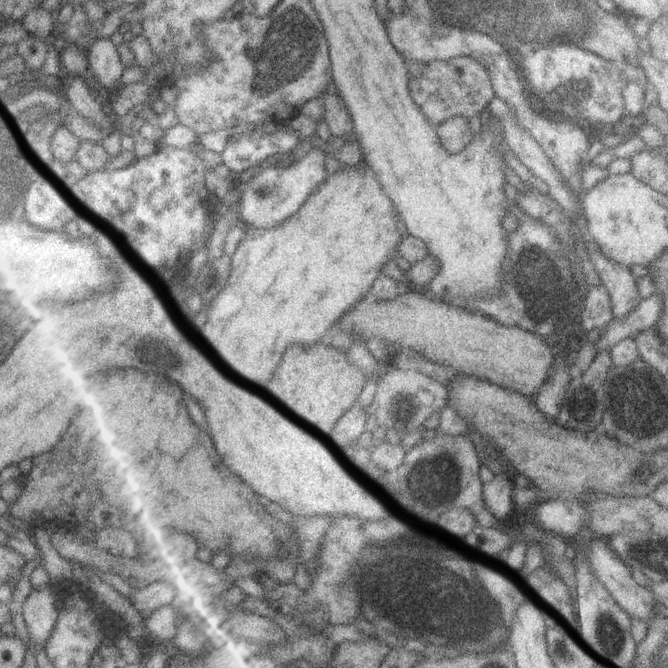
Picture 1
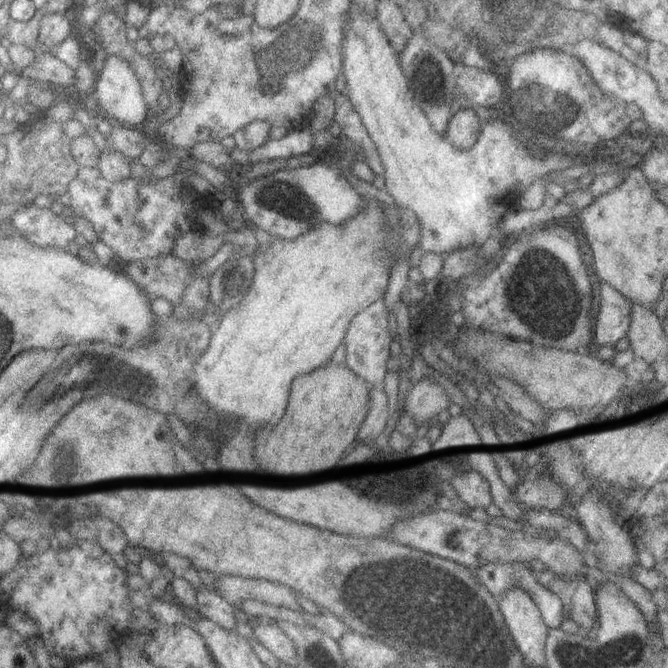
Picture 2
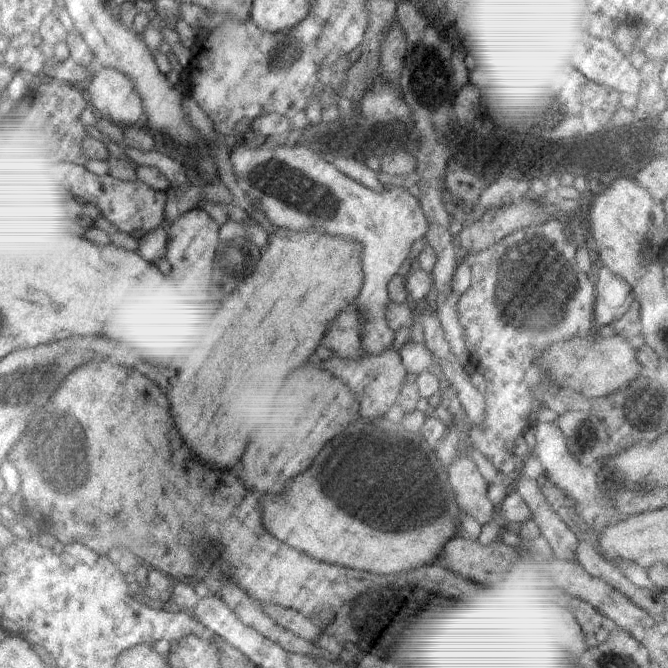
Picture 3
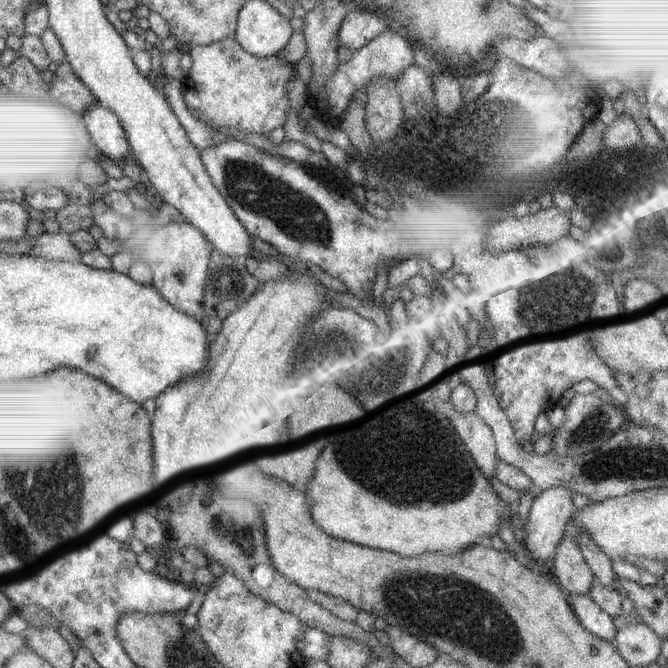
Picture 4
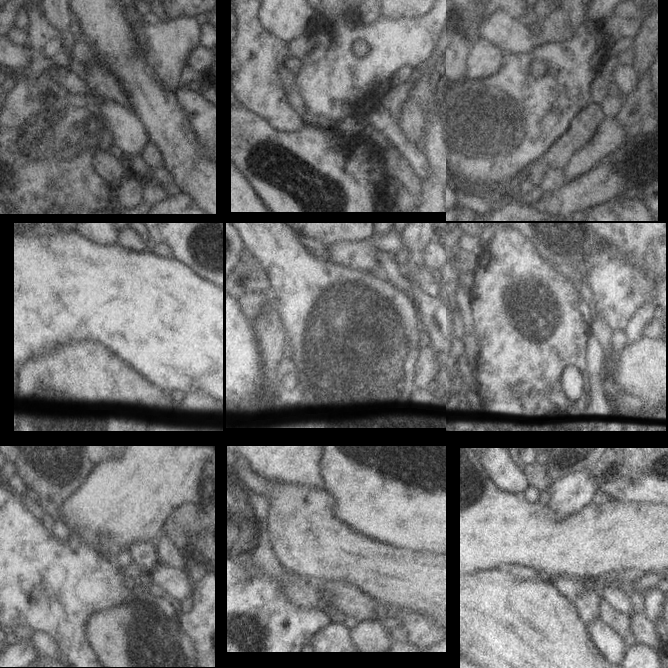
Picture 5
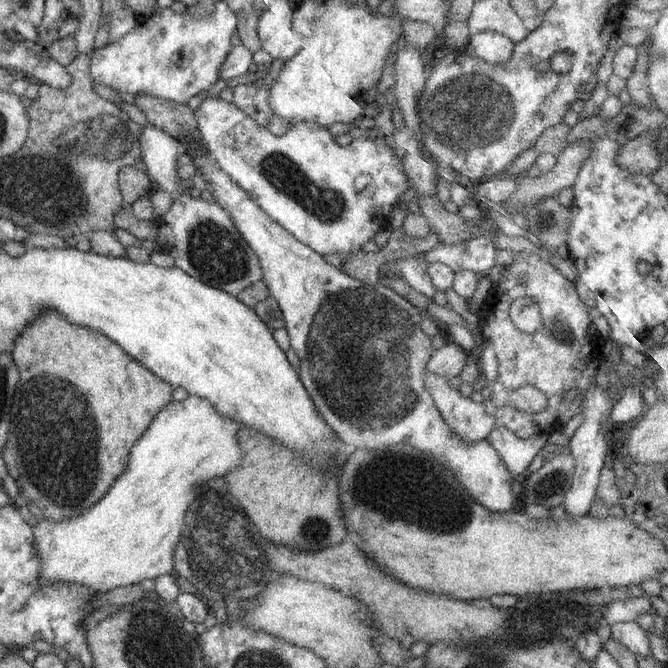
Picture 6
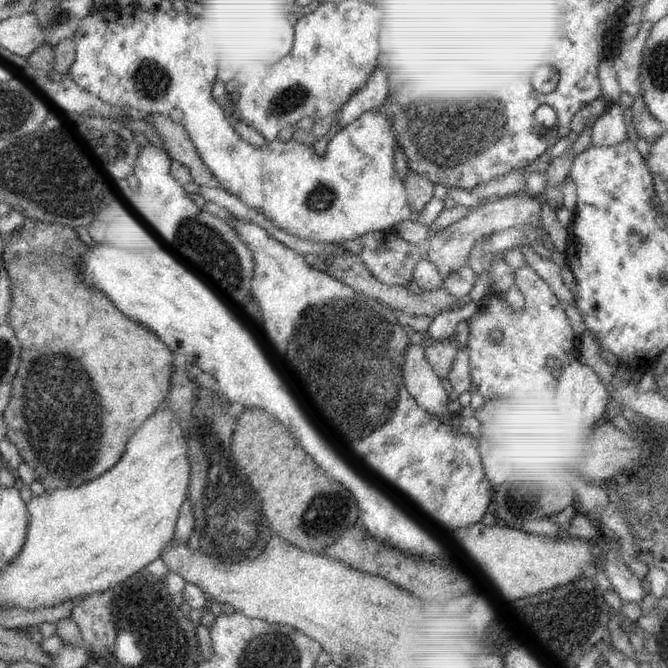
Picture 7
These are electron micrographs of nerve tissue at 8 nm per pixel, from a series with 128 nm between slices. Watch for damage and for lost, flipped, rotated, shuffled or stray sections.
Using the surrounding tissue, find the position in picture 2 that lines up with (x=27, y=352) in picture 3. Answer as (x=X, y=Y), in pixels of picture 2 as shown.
(x=29, y=368)

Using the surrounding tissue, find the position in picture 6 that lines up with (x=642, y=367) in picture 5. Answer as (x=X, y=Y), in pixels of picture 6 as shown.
(x=652, y=378)

